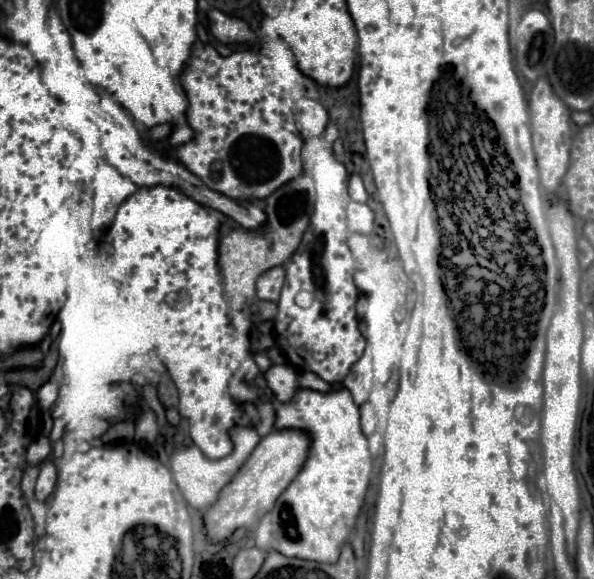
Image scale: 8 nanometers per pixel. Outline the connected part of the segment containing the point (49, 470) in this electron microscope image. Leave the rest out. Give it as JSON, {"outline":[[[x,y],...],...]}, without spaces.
{"outline":[[[44,461],[40,465],[40,475],[38,475],[38,481],[36,481],[36,499],[38,501],[46,501],[54,487],[56,487],[56,479],[58,479],[58,473],[56,473],[56,467],[52,461]]]}

